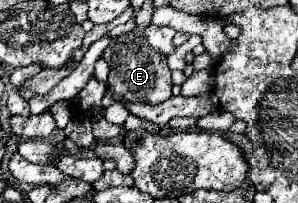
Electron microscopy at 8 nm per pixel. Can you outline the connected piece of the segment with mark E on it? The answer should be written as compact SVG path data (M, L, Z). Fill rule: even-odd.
M131 32L125 36L113 38L111 44L105 48L103 58L111 68L107 86L117 96L125 98L125 102L149 102L151 106L155 106L157 102L165 102L173 96L171 94L173 82L171 82L171 70L167 66L167 60L147 44L143 34Z

